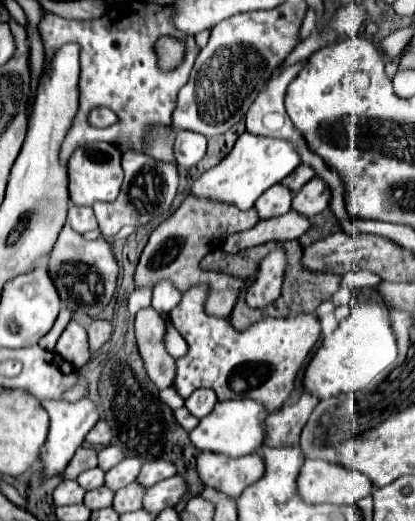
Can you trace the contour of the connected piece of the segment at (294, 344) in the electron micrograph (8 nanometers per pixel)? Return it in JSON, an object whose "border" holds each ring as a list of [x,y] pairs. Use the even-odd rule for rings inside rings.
{"border":[[[199,283],[199,285],[189,287],[183,293],[179,305],[169,313],[171,323],[175,325],[175,329],[181,333],[181,337],[189,345],[189,353],[185,357],[177,359],[177,377],[175,377],[173,387],[177,389],[177,393],[183,399],[187,399],[199,387],[209,387],[217,393],[219,401],[247,397],[247,399],[261,401],[267,407],[267,411],[279,409],[287,401],[291,391],[295,389],[295,379],[297,379],[307,355],[311,353],[313,345],[321,338],[322,330],[330,330],[330,333],[335,331],[339,323],[349,315],[350,301],[353,293],[358,290],[350,289],[342,284],[330,299],[319,305],[314,313],[299,313],[295,317],[279,317],[279,319],[265,317],[265,319],[249,325],[243,331],[235,331],[233,325],[229,323],[229,317],[211,317],[205,313],[205,301],[207,301],[207,293],[209,293],[209,285]],[[332,301],[348,301],[348,303],[336,306]]]}

